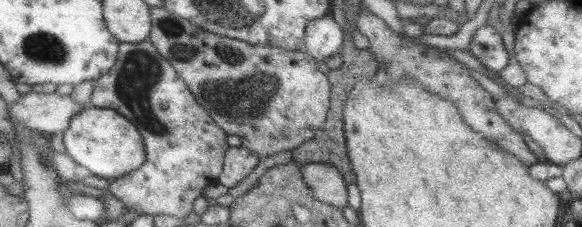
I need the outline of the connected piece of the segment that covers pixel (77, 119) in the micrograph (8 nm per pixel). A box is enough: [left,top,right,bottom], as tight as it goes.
[63,107,145,180]

